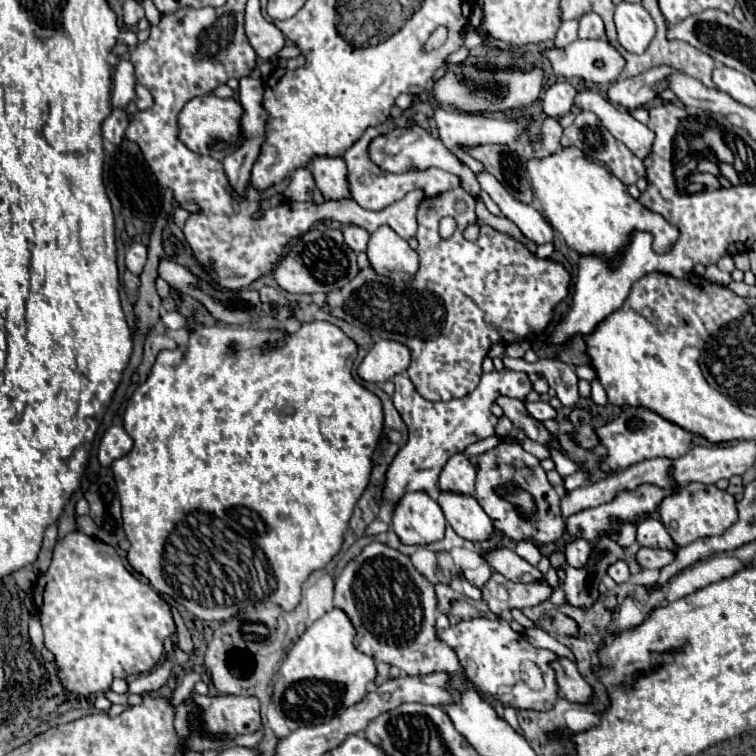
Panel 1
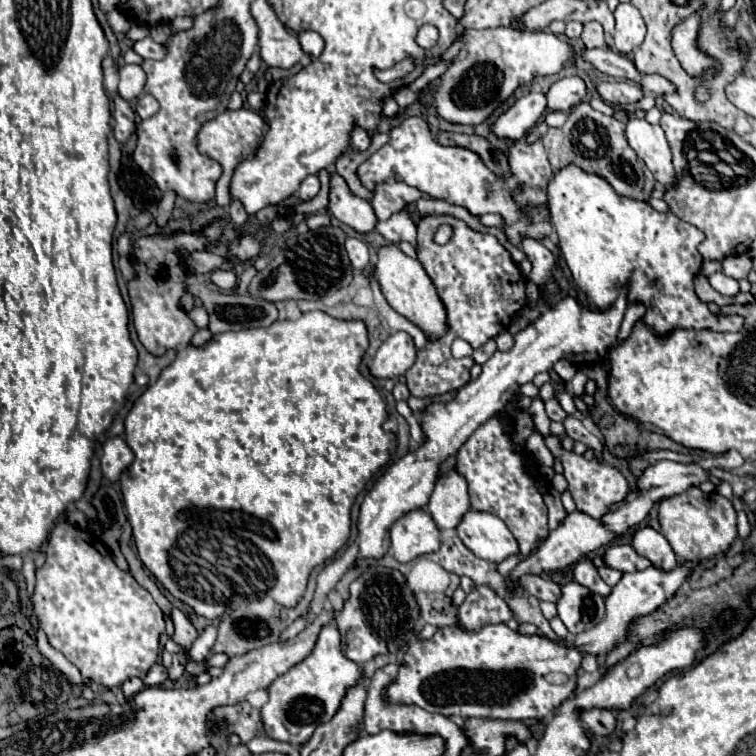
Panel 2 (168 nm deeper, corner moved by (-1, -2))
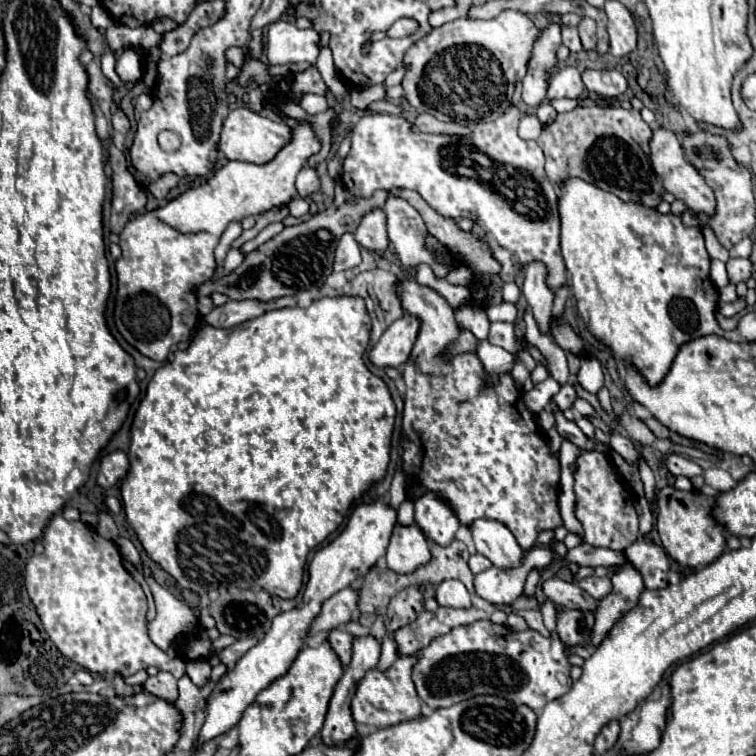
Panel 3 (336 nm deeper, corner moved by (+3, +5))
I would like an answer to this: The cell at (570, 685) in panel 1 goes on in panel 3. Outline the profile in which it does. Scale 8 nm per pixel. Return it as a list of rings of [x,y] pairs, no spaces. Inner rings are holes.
[[[611,721],[609,725],[605,725],[603,731],[599,733],[597,741],[595,741],[595,751],[597,753],[607,753],[615,745],[615,741],[619,737],[619,731],[621,729],[619,729],[619,723],[617,721]]]

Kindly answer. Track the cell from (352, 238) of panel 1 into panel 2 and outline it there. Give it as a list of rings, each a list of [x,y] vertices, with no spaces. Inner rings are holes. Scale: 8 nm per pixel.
[[[349,236],[349,238],[345,240],[345,248],[347,248],[347,254],[349,254],[351,264],[353,264],[355,270],[361,270],[361,268],[369,266],[371,254],[369,254],[369,248],[367,248],[367,244],[365,244],[363,240]]]

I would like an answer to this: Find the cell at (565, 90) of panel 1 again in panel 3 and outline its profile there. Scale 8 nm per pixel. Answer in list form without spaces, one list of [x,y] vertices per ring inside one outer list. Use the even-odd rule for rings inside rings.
[[[561,67],[559,73],[551,79],[547,99],[579,99],[585,93],[585,85],[581,81],[581,71],[575,67]]]

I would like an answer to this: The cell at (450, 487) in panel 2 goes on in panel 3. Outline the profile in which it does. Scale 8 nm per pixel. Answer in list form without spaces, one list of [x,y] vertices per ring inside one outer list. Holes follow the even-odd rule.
[[[427,493],[415,501],[415,523],[427,539],[441,547],[447,547],[459,529],[459,519],[451,507],[433,493]]]

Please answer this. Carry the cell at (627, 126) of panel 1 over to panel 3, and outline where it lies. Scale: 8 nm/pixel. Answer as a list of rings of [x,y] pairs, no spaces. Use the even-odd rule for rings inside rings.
[[[655,129],[653,131],[653,139],[651,139],[651,165],[653,165],[655,173],[661,177],[663,187],[669,193],[673,193],[675,199],[683,201],[687,209],[691,209],[693,213],[703,215],[707,219],[715,215],[715,195],[713,195],[713,189],[705,183],[701,173],[691,163],[687,163],[675,133],[671,133],[667,129]]]

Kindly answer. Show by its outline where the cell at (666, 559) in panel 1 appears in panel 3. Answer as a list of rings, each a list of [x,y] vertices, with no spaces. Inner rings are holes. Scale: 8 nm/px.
[[[579,543],[575,549],[569,549],[563,557],[567,563],[577,563],[579,567],[609,567],[609,565],[625,565],[627,559],[623,553],[611,553],[611,549],[595,549],[593,545]]]

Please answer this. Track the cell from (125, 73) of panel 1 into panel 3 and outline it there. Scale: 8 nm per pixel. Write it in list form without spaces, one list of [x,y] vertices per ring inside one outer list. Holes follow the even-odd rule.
[[[125,49],[119,57],[117,57],[117,75],[121,77],[123,83],[137,83],[142,79],[144,70],[142,63],[142,53],[137,49]]]

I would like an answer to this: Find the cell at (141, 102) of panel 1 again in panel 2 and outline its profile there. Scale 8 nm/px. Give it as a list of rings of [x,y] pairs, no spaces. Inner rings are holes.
[[[151,94],[139,96],[139,100],[137,100],[137,114],[141,118],[151,118],[157,110],[159,110],[159,102],[155,100],[155,96],[151,96]]]

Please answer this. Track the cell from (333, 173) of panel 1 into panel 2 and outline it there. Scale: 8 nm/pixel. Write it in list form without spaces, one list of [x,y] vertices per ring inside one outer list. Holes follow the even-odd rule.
[[[331,170],[329,210],[339,222],[351,226],[357,232],[371,232],[377,222],[371,204],[367,200],[355,196],[349,190],[345,178],[337,170]]]

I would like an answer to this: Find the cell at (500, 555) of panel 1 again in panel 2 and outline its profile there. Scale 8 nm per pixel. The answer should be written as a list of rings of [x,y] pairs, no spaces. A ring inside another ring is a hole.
[[[523,574],[519,578],[519,584],[539,600],[557,602],[557,598],[561,596],[561,586],[557,586],[553,580],[545,580],[543,576],[537,576],[537,574]]]

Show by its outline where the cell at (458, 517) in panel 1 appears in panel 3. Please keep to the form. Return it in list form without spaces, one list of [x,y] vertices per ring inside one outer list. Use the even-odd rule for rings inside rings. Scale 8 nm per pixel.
[[[479,519],[475,525],[471,525],[471,535],[475,549],[497,569],[515,569],[521,565],[523,549],[503,523]]]

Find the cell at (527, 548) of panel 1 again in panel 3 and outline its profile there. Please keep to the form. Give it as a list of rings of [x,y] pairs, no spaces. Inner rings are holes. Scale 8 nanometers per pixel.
[[[475,553],[475,555],[469,557],[469,569],[471,569],[473,573],[481,573],[483,569],[489,569],[489,567],[491,567],[491,561],[489,561],[487,557],[483,557],[483,555],[479,555],[479,553]]]

